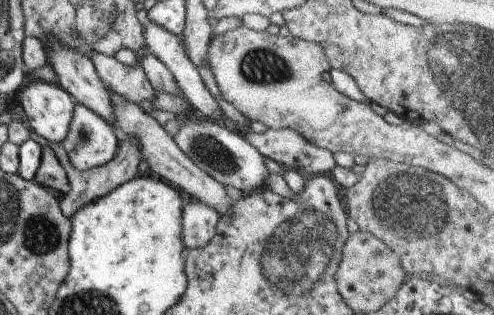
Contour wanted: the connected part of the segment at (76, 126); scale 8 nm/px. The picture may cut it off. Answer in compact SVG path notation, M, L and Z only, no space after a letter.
M75 104L72 120L62 148L78 172L100 167L109 162L117 152L120 135L106 120L98 118L92 110Z

